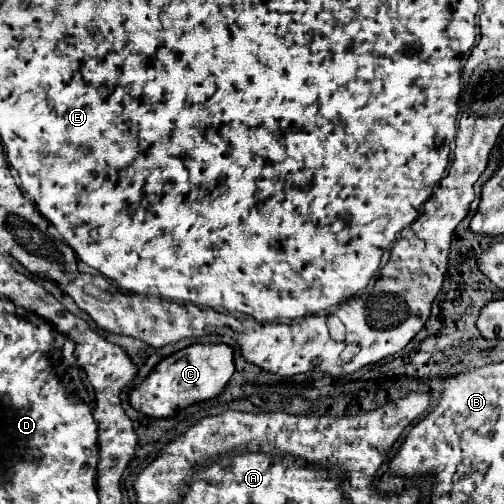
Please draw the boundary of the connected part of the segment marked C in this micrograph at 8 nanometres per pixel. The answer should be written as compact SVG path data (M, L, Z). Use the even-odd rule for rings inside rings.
M191 344L167 358L163 358L149 376L129 392L129 404L147 416L169 418L181 408L195 402L215 398L223 392L235 372L233 350L227 344Z

